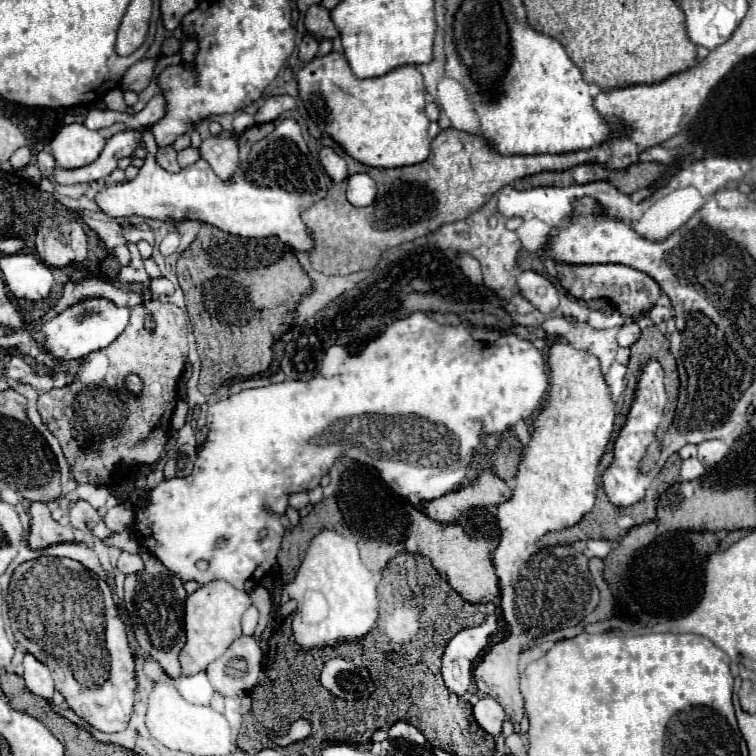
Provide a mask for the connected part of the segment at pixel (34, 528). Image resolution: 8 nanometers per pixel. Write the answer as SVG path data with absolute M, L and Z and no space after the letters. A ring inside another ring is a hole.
M31 503L29 515L31 515L29 545L33 549L45 549L55 543L73 541L73 529L63 527L53 517L49 517L49 507L45 503Z

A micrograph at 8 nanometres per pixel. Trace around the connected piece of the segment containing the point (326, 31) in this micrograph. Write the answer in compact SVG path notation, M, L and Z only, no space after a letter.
M311 5L307 9L307 15L305 15L305 31L309 35L313 35L315 39L323 41L323 39L335 39L339 37L339 31L335 29L331 17L329 17L329 11L321 5Z

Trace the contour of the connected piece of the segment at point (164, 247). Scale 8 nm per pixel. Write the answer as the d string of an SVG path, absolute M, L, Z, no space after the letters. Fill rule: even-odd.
M173 227L160 243L159 250L163 255L168 256L171 255L171 253L175 253L177 247L179 247L179 233L177 233L177 229Z

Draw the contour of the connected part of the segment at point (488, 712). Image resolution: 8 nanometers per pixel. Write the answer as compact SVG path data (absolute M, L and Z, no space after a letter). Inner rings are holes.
M483 697L473 705L473 717L481 729L485 729L489 735L497 737L501 733L503 721L505 721L505 711L495 699Z

